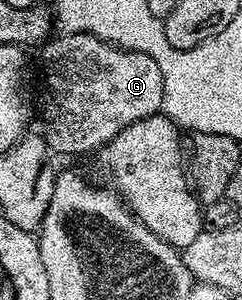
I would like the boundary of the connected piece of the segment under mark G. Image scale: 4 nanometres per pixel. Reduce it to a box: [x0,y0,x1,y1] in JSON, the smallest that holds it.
[40,32,164,153]

